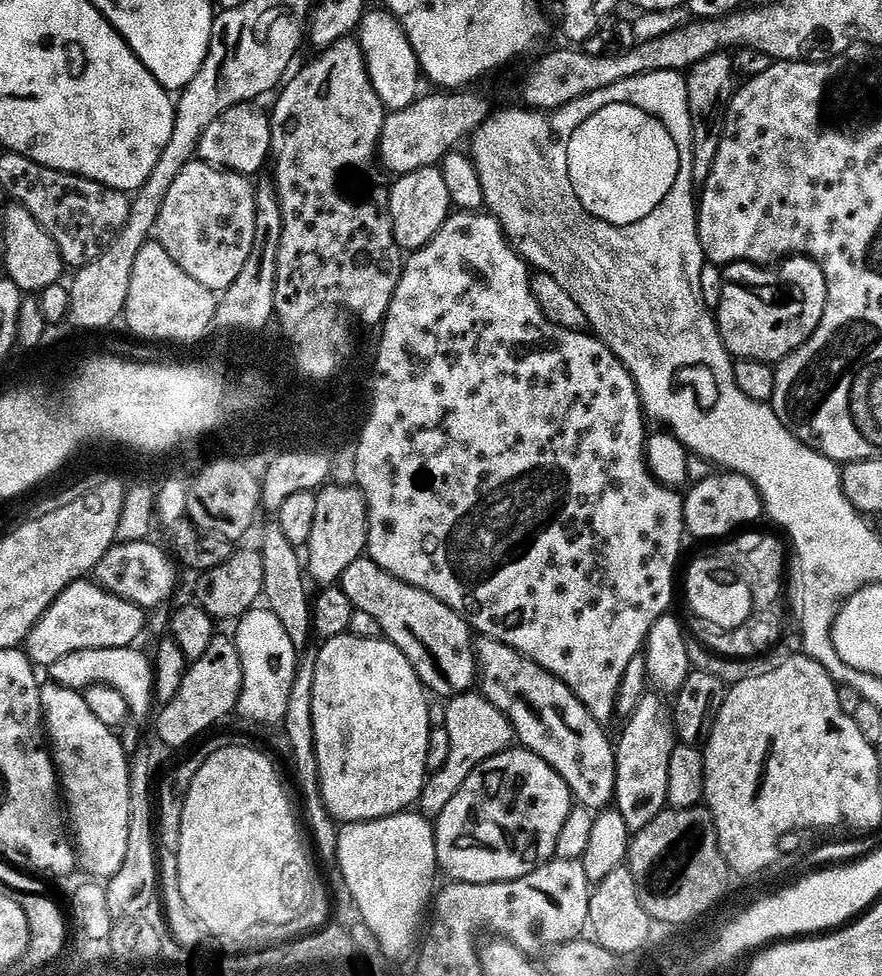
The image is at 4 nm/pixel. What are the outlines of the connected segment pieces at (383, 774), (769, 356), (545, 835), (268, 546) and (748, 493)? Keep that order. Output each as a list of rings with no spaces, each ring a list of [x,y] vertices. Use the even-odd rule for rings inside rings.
[[[345,634],[319,645],[313,682],[313,742],[320,767],[321,796],[332,819],[336,822],[381,820],[409,811],[419,801],[430,775],[426,766],[426,750],[433,730],[429,707],[429,693],[414,666],[410,666],[406,654],[390,641]],[[394,706],[396,732],[390,732],[388,728],[394,726]]]
[[[793,254],[775,266],[737,262],[727,265],[723,274],[722,298],[719,306],[714,309],[714,315],[716,325],[720,327],[722,342],[727,346],[729,356],[736,360],[757,360],[775,365],[802,347],[822,322],[828,297],[826,278],[819,266],[808,256]]]
[[[513,746],[482,762],[434,820],[437,865],[461,884],[501,884],[503,880],[517,880],[556,856],[562,826],[566,826],[566,818],[573,811],[572,792],[561,776],[542,762],[538,754],[523,746]]]
[[[272,524],[267,528],[264,534],[264,546],[261,546],[260,553],[263,558],[263,597],[266,606],[285,627],[286,634],[289,635],[296,650],[302,652],[307,649],[309,638],[312,638],[312,600],[306,588],[306,568],[303,557],[299,549],[286,538],[278,524]]]
[[[735,472],[709,474],[705,480],[695,481],[688,490],[684,496],[684,527],[691,539],[692,536],[696,540],[716,540],[719,536],[728,535],[731,537],[737,530],[755,525],[752,523],[759,516],[765,515],[764,500],[758,489],[747,478]]]

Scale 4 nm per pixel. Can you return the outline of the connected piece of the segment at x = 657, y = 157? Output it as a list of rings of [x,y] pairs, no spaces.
[[[629,103],[607,104],[592,114],[570,140],[570,178],[583,208],[598,218],[617,224],[637,220],[638,214],[643,214],[645,210],[651,211],[651,206],[658,204],[658,198],[664,196],[670,186],[674,186],[674,177],[678,174],[676,163],[676,148],[672,148],[668,132],[664,132],[656,120],[648,120],[644,112],[636,112]]]

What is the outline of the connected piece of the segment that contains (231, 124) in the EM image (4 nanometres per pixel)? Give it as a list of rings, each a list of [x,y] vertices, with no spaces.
[[[255,103],[239,104],[226,114],[222,114],[202,134],[198,149],[199,159],[216,168],[230,172],[240,172],[249,178],[255,177],[255,172],[260,172],[269,163],[272,155],[272,122],[267,111],[264,112]]]

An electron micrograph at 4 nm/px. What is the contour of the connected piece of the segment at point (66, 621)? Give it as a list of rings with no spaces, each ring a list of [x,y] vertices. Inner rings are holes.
[[[88,578],[75,580],[30,630],[26,655],[33,665],[47,666],[74,650],[131,648],[144,632],[144,616],[145,609],[110,594],[101,584]]]

